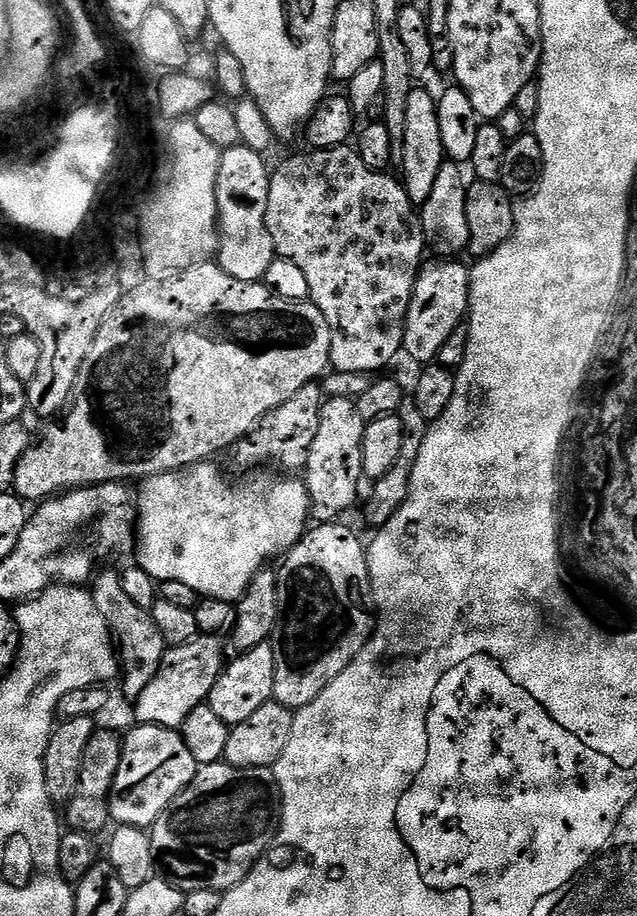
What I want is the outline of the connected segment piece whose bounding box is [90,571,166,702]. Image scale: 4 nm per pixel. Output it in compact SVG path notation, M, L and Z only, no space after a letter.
M101 571L91 581L90 591L94 598L94 606L98 614L102 614L105 629L112 635L112 643L118 657L118 676L124 679L124 692L129 701L135 702L146 686L154 682L154 674L158 674L160 663L164 660L166 645L162 638L162 630L152 620L151 611L143 608L130 593L124 589L124 580L116 572Z

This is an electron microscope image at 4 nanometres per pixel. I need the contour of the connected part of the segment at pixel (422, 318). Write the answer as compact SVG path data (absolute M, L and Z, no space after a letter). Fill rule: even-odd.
M440 258L437 264L425 263L420 270L420 276L414 286L414 294L410 298L410 310L406 314L406 326L404 327L403 351L408 352L412 360L417 360L417 365L427 366L439 357L442 346L450 334L460 324L465 323L468 314L468 278L470 275L467 267L463 268L456 258Z

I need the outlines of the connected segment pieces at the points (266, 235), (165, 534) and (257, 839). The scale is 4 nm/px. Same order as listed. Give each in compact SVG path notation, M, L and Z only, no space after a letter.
M247 143L235 144L232 148L225 148L220 153L220 175L224 177L216 188L216 201L220 207L218 221L218 263L234 278L242 282L255 284L263 281L266 270L276 259L276 247L270 238L270 230L266 230L266 202L268 201L267 187L251 188L248 184L239 184L236 180L228 180L228 176L260 176L264 172L264 160L252 148L247 148Z
M201 462L179 472L163 472L161 476L147 477L139 488L136 518L138 543L134 556L140 559L141 570L153 576L156 582L182 582L200 598L240 601L253 580L263 573L260 571L264 563L275 556L283 557L301 540L312 516L312 499L303 479L276 480L261 496L240 496L239 490L220 473L216 462Z
M226 763L206 764L197 771L195 778L189 782L182 791L174 798L174 802L170 802L170 806L166 811L156 819L156 823L150 829L152 838L152 849L156 855L156 862L159 871L162 873L163 879L169 882L181 892L187 894L194 890L214 890L221 894L228 891L236 884L248 877L250 870L263 858L265 852L272 846L277 832L280 831L280 813L282 811L282 801L280 798L280 783L272 768L235 768Z

